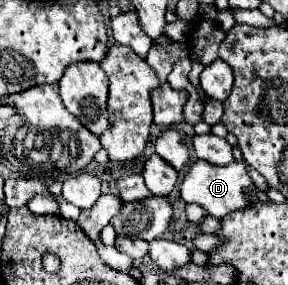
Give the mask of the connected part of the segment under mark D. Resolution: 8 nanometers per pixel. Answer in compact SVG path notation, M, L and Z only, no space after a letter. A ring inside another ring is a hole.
M197 160L185 174L185 180L181 184L181 198L187 204L197 204L197 206L205 208L207 214L213 218L223 218L239 208L247 208L253 202L257 202L255 186L253 186L251 178L247 176L243 160L241 162L233 160L231 164L225 164L225 166L213 166L209 162Z

